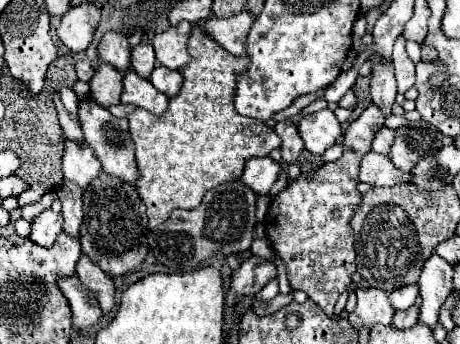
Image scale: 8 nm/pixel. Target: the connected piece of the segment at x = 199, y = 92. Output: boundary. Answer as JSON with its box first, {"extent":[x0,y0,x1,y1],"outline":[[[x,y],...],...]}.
{"extent":[127,26,281,232],"outline":[[[199,26],[193,28],[187,46],[191,60],[181,68],[183,86],[179,94],[169,100],[165,114],[155,116],[143,108],[135,108],[127,116],[139,170],[137,194],[147,206],[147,226],[151,232],[159,228],[175,208],[197,208],[207,190],[229,180],[239,180],[249,158],[269,156],[271,150],[281,146],[275,130],[235,112],[235,80],[249,60],[225,52],[215,40],[203,34]]]}

